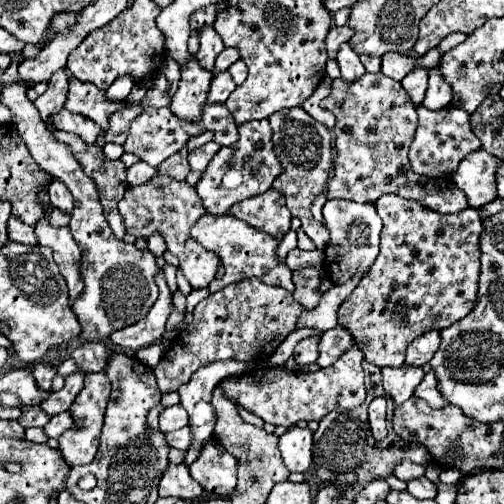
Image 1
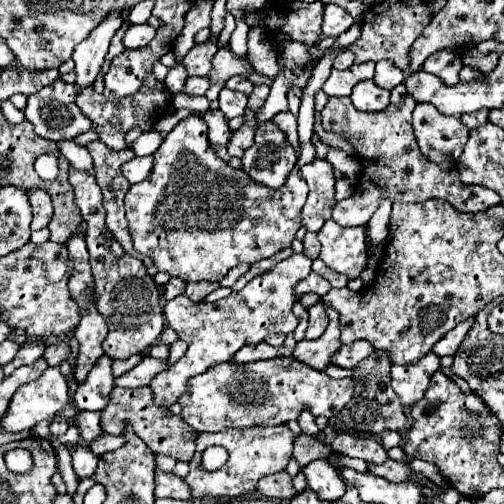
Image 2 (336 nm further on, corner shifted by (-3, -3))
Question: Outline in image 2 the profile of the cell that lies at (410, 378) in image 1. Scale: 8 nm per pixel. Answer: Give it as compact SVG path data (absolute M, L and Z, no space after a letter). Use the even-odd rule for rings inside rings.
M429 352L417 364L407 366L391 366L391 386L395 394L401 398L405 408L411 408L425 396L429 386L429 378L439 368L439 358Z

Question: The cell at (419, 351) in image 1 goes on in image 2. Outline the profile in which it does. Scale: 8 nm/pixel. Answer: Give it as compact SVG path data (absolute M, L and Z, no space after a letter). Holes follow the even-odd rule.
M469 318L469 320L461 322L459 326L455 326L455 330L449 330L449 332L433 346L433 352L435 352L439 358L443 358L443 356L447 356L447 354L453 356L453 354L457 352L459 344L461 344L461 340L465 338L467 330L473 326L473 322L475 322L475 318Z

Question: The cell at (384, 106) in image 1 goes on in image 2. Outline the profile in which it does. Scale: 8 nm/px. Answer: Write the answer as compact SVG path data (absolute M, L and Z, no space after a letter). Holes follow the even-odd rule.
M399 84L391 92L391 104L381 112L359 112L349 98L331 96L321 112L321 124L327 132L335 132L345 138L353 150L363 170L357 176L355 190L349 198L341 200L333 208L333 220L341 226L361 226L377 210L379 202L389 198L393 202L423 202L429 198L447 200L459 212L481 212L501 202L499 194L481 186L465 186L459 178L455 164L433 164L417 148L411 114L417 102L407 92L405 84Z

